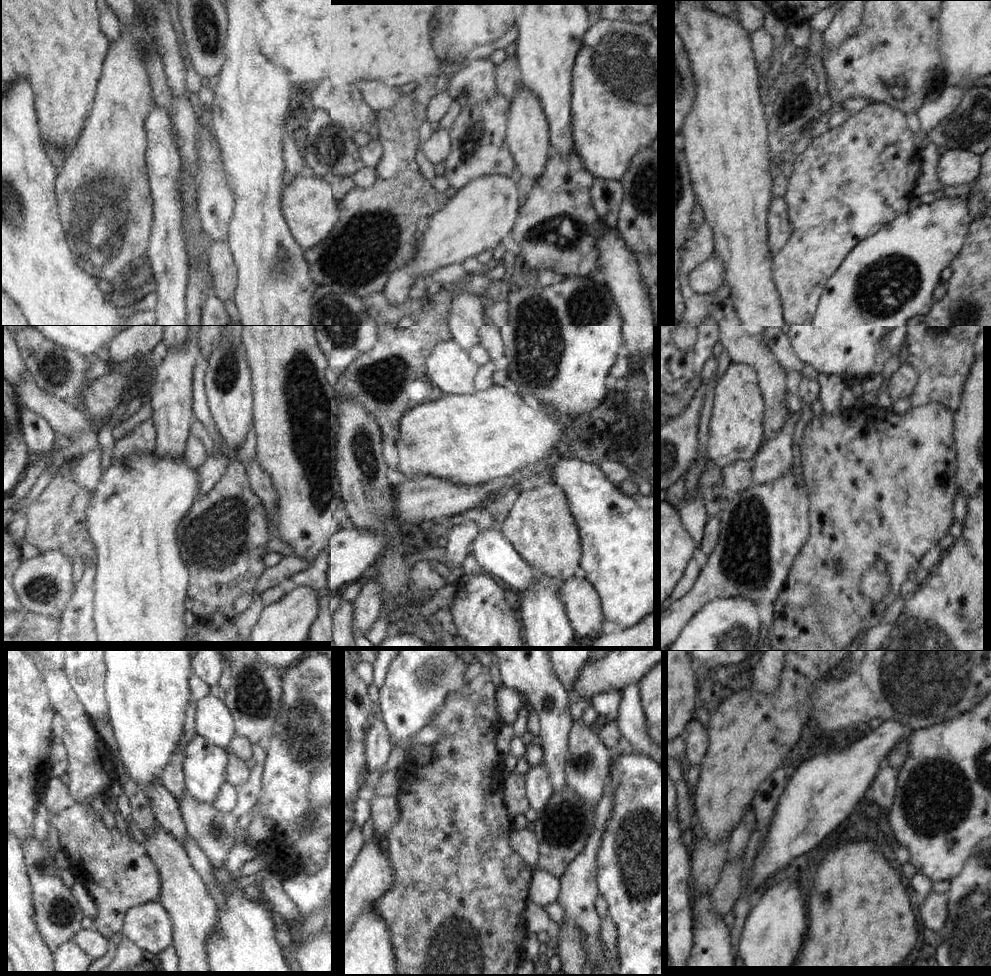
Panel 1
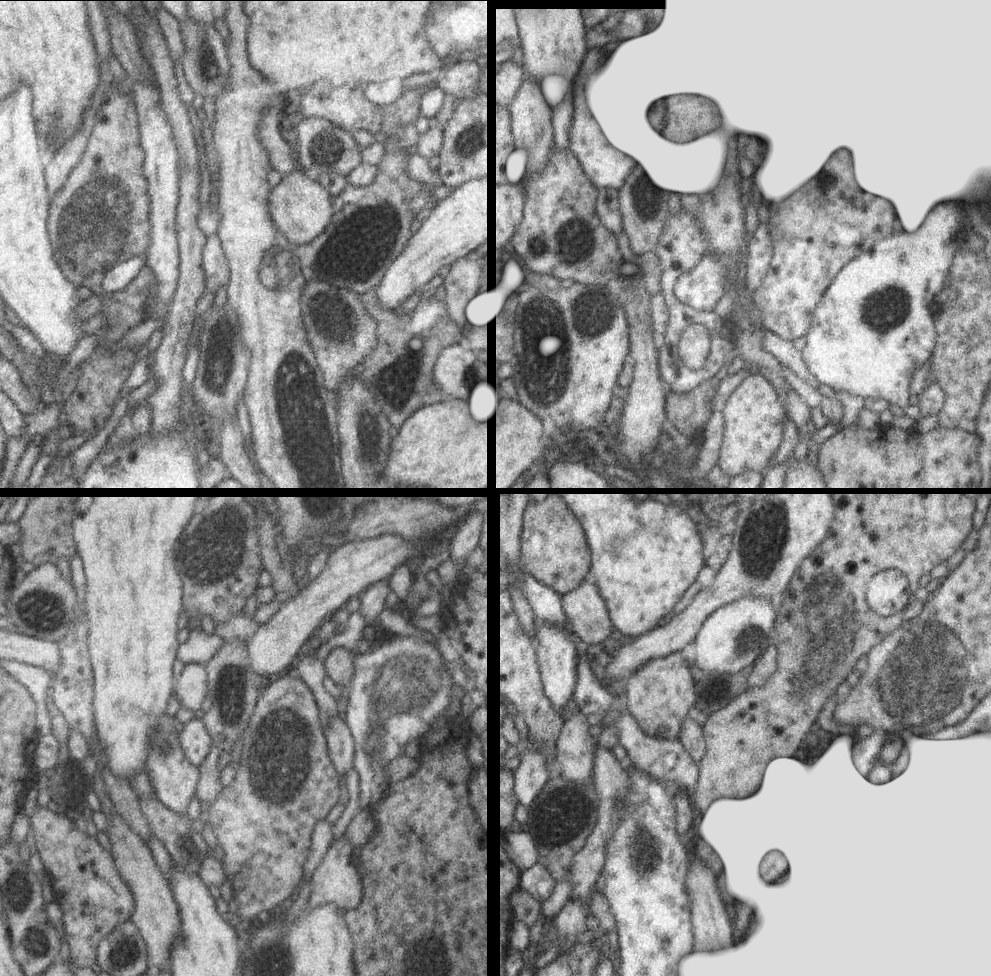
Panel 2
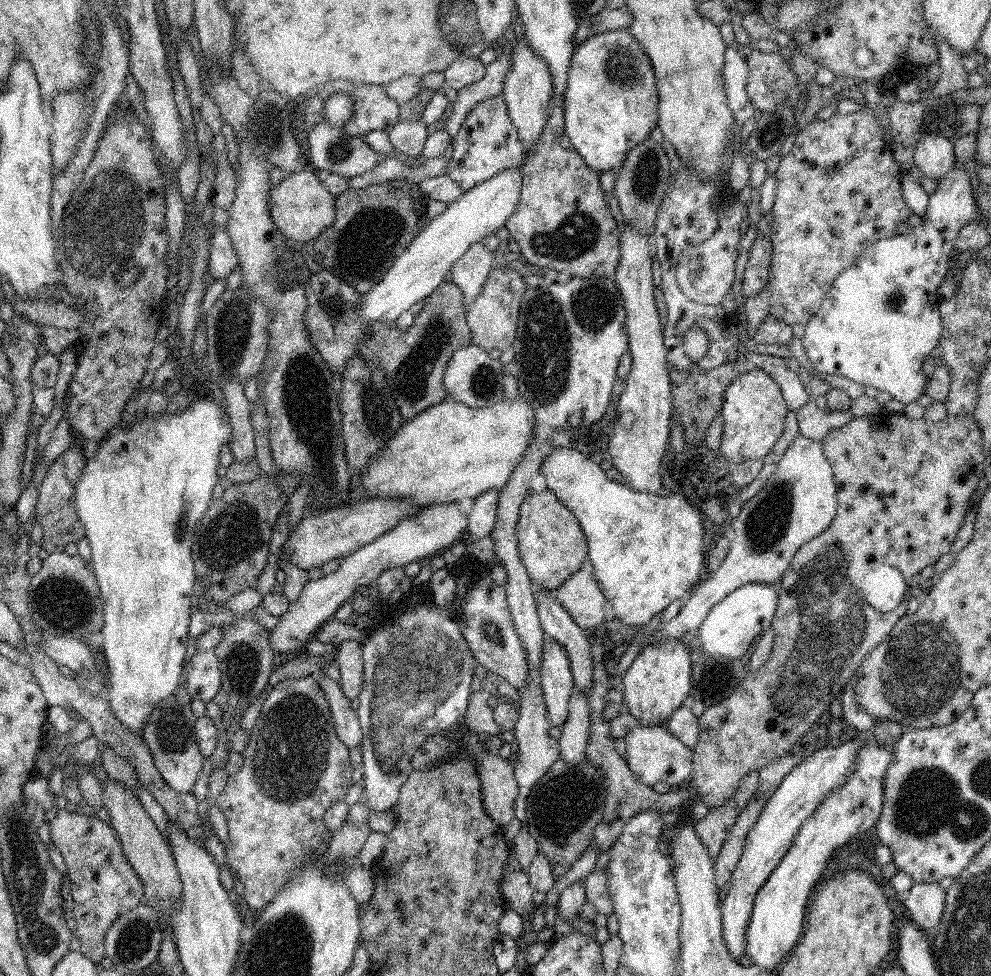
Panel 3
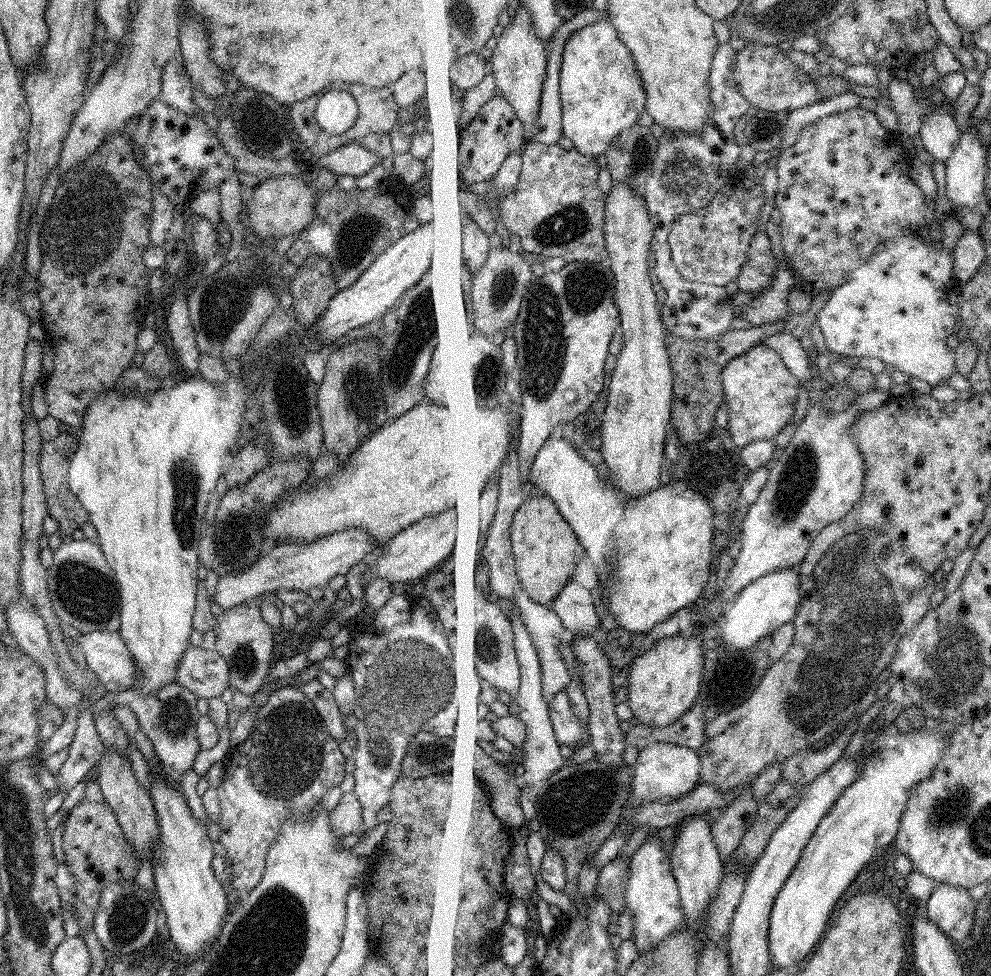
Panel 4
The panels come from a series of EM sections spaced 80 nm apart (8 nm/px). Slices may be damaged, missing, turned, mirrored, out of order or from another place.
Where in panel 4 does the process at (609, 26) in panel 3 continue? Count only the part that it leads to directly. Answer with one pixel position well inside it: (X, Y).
(549, 128)

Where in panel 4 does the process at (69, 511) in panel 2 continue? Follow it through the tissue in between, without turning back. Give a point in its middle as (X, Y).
(63, 505)

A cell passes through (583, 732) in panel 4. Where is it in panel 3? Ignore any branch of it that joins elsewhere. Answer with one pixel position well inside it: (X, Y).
(557, 683)

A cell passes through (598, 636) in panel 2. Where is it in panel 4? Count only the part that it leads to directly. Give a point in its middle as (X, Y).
(577, 608)

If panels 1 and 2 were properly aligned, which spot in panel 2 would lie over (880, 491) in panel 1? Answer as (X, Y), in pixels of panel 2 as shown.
(899, 506)

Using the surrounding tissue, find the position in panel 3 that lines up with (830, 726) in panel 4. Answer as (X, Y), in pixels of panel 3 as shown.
(808, 724)

